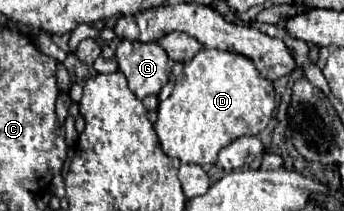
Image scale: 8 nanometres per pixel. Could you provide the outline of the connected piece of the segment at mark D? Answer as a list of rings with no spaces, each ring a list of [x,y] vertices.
[[[202,49],[192,61],[182,65],[170,97],[158,107],[154,129],[160,147],[170,157],[178,157],[182,163],[214,165],[222,147],[238,137],[262,133],[274,109],[274,85],[256,71],[248,57],[220,49]]]

